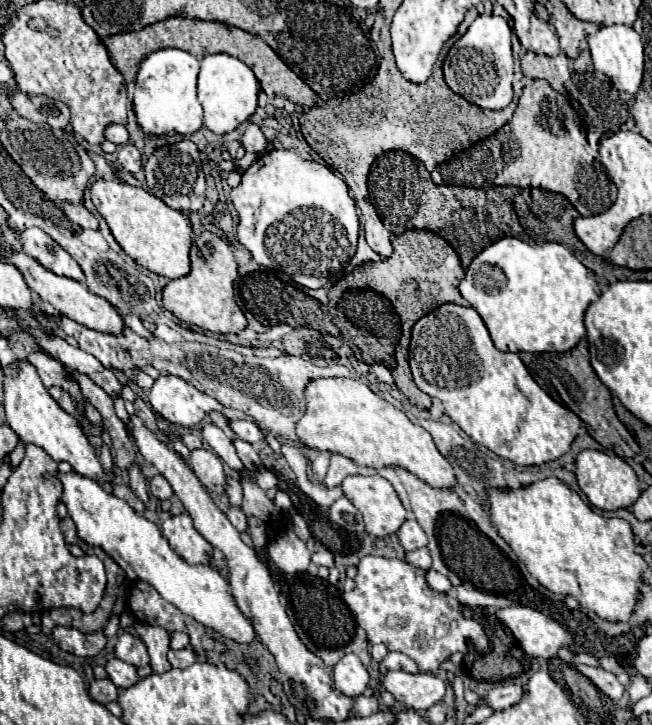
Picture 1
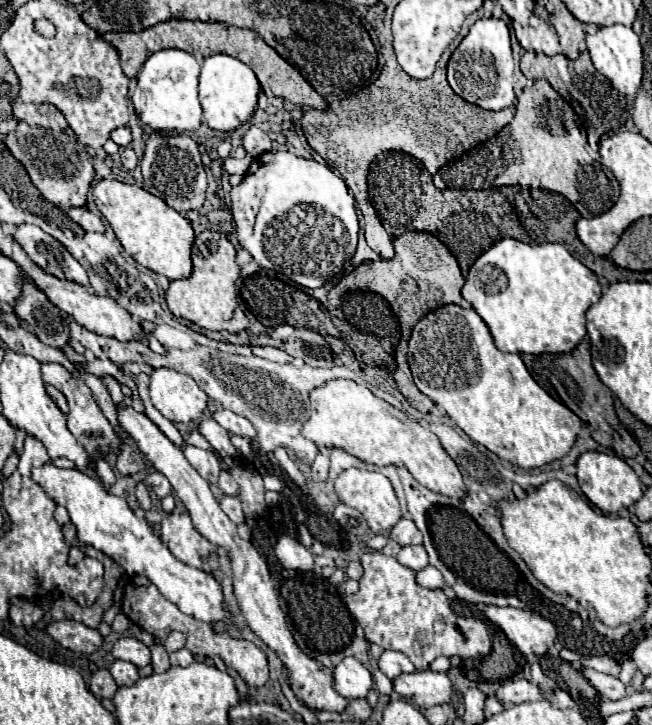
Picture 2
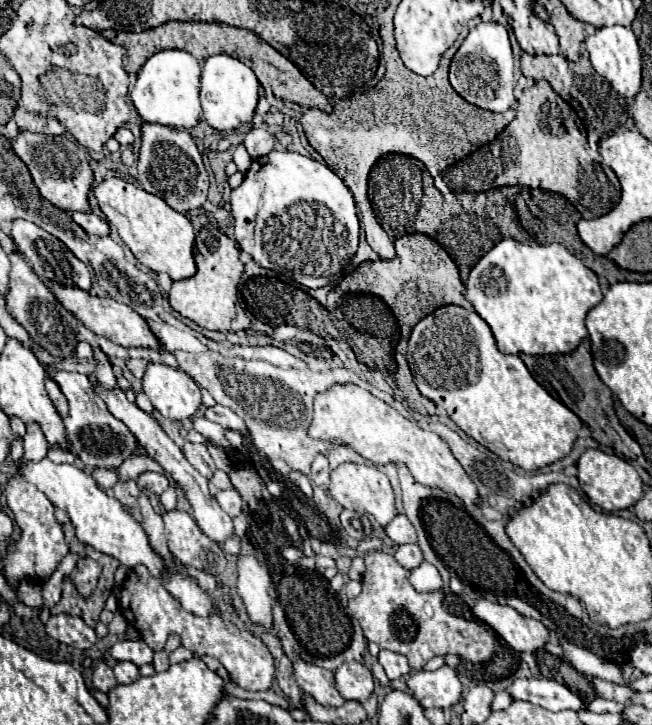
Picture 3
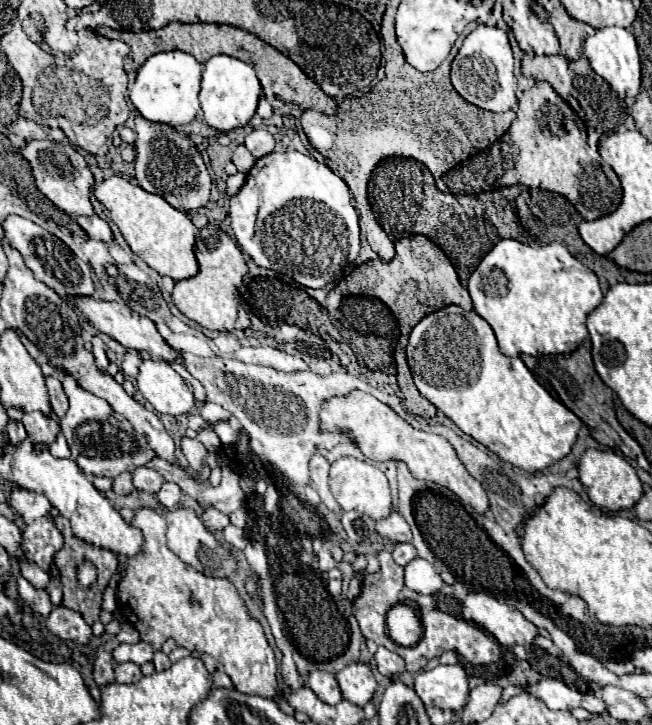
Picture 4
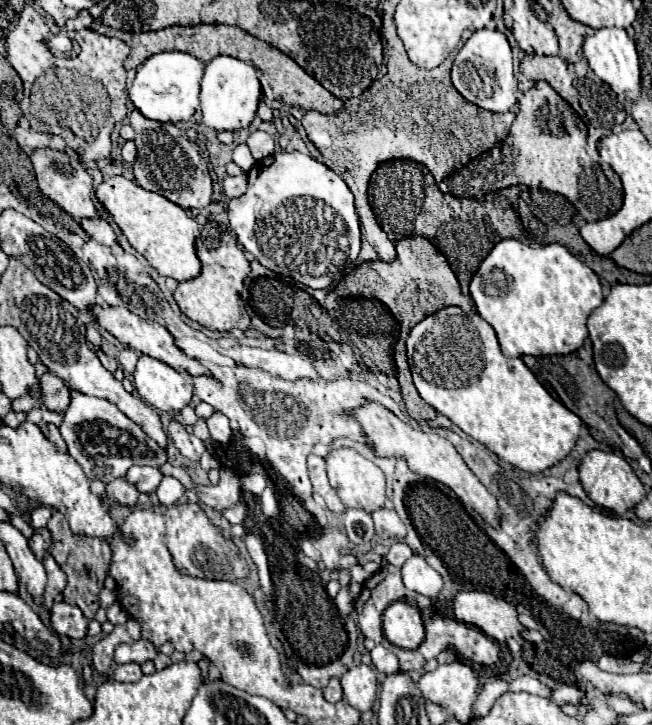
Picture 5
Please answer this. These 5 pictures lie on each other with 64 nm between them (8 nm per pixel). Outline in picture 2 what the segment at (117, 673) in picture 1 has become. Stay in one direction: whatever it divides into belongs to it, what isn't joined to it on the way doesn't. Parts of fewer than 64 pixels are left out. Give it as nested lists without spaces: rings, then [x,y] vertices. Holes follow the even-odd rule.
[[[116,660],[110,666],[110,672],[112,672],[118,686],[132,686],[138,680],[138,668],[130,662],[124,662],[124,660]]]

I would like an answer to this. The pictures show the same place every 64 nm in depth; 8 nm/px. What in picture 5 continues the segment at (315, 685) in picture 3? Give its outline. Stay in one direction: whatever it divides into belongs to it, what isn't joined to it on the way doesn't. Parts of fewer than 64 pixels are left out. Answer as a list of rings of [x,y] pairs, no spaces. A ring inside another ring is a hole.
[[[332,678],[330,684],[322,690],[324,692],[324,698],[328,702],[340,702],[342,700],[342,686],[340,686],[340,680],[338,678]]]

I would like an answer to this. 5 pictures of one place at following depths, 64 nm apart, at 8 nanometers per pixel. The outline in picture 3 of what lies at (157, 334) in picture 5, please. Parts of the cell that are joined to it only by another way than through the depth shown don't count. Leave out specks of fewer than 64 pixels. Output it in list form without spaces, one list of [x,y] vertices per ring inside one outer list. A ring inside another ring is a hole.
[[[46,280],[46,284],[50,286],[50,290],[58,298],[58,302],[66,310],[70,310],[78,320],[82,320],[92,332],[110,338],[112,342],[116,342],[116,344],[120,344],[124,348],[138,348],[138,346],[142,346],[142,348],[150,348],[150,350],[156,350],[156,352],[162,348],[158,338],[150,330],[148,322],[140,314],[136,314],[130,306],[120,304],[120,302],[116,302],[112,298],[98,298],[98,296],[92,296],[92,294],[80,290],[80,288],[68,288],[68,286],[50,282],[50,280]]]

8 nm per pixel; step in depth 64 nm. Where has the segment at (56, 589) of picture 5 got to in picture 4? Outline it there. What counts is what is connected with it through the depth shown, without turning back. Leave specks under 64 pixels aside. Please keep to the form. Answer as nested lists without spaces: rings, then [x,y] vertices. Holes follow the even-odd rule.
[[[18,580],[18,592],[20,592],[20,598],[26,600],[36,614],[40,614],[40,616],[50,614],[52,604],[50,604],[50,596],[46,590],[36,590],[30,582]]]

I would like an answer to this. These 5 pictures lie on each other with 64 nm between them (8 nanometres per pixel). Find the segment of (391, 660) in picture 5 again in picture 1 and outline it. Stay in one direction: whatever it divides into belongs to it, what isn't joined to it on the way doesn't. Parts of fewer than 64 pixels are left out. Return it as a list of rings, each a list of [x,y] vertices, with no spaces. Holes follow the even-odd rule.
[[[388,652],[384,656],[384,660],[380,662],[380,672],[388,672],[388,670],[404,670],[404,672],[418,672],[418,666],[412,658],[408,658],[402,652]]]

